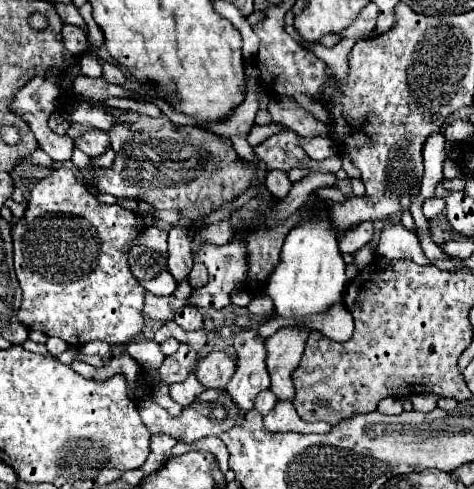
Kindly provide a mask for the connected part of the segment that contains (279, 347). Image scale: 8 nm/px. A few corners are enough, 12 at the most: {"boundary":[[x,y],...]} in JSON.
{"boundary":[[283,327],[265,341],[271,391],[295,395],[291,373],[309,331]]}

